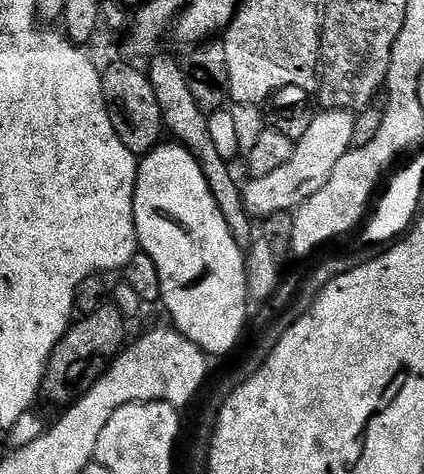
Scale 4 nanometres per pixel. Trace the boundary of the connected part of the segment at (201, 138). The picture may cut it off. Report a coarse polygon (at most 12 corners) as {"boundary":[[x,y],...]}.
{"boundary":[[156,56],[146,66],[164,129],[200,169],[241,248],[254,219],[241,183],[210,136],[187,69]]}

